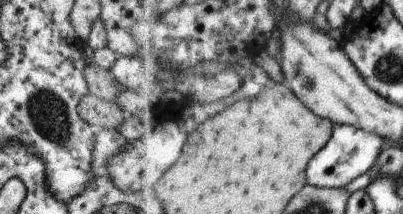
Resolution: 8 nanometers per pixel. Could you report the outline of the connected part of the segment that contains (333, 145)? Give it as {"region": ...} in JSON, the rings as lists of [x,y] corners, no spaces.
{"region":[[[337,124],[330,144],[311,160],[308,183],[320,188],[346,188],[359,177],[369,173],[385,149],[385,138],[379,133],[351,124]]]}

